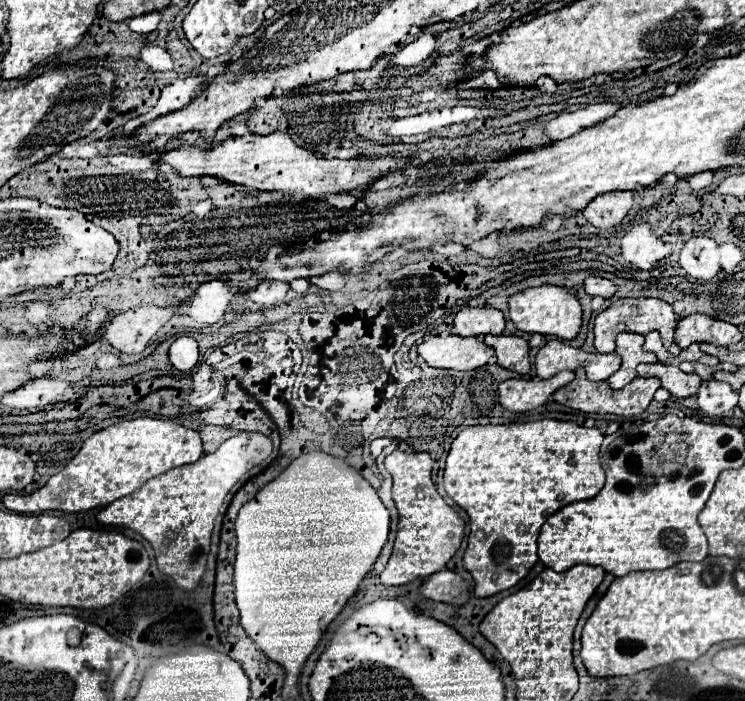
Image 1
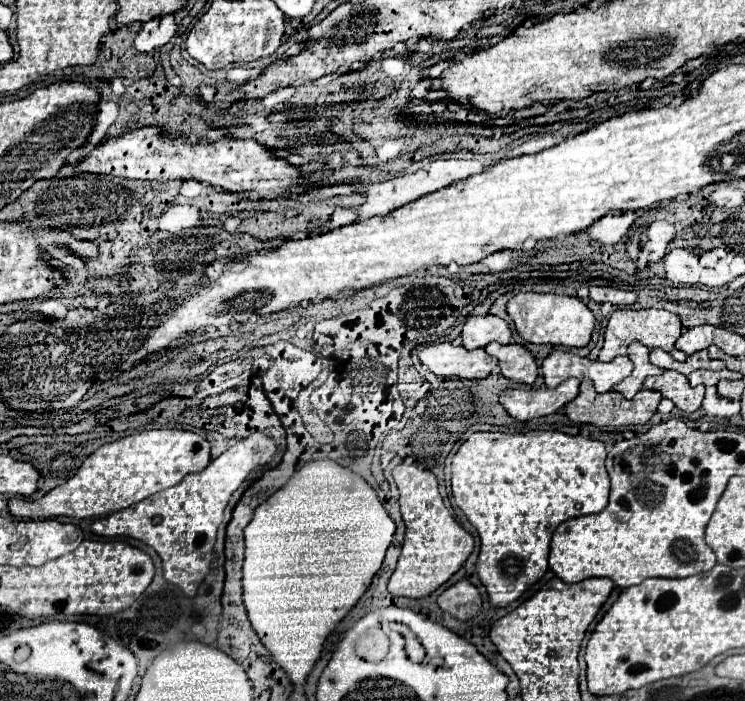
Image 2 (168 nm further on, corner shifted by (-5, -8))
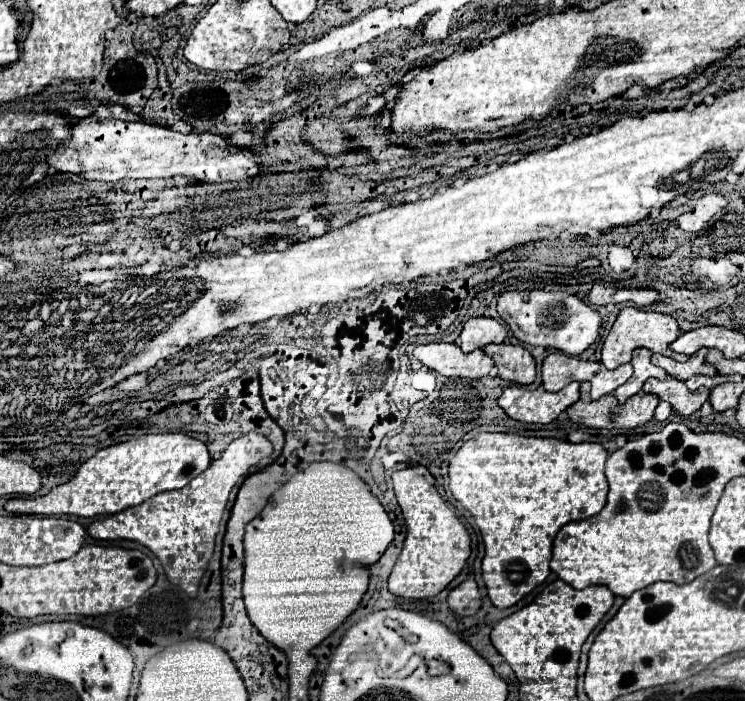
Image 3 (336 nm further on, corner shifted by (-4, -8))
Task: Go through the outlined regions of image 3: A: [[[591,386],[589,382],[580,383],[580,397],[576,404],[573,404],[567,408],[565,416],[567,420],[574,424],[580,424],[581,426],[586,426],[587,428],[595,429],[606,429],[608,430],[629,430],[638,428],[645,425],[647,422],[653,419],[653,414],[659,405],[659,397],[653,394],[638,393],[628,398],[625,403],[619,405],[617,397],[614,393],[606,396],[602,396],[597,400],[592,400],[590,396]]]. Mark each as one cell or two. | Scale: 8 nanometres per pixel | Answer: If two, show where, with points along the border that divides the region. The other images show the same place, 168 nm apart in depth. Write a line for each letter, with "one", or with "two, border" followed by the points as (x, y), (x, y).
A: one

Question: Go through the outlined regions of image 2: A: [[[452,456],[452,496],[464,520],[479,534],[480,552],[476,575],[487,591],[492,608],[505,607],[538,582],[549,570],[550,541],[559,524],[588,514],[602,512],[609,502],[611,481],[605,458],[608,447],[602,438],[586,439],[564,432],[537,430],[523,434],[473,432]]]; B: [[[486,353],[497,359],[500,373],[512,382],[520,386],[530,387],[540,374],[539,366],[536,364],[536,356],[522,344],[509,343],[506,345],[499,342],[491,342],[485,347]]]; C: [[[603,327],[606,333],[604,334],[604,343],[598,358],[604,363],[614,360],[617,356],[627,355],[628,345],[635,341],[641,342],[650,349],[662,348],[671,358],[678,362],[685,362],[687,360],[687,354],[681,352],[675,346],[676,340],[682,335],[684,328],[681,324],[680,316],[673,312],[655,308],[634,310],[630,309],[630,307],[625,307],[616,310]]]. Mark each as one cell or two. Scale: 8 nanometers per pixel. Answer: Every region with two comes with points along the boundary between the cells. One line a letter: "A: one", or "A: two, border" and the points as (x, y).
A: one
B: one
C: one

